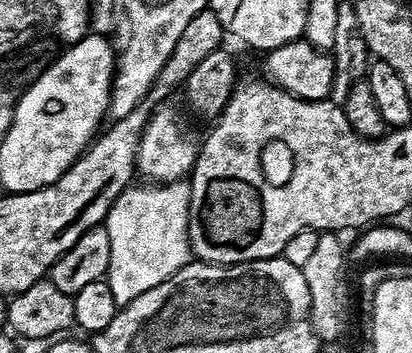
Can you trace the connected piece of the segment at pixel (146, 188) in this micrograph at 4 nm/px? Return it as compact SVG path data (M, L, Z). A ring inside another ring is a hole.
M186 179L170 184L143 182L140 188L128 186L107 211L109 230L109 270L105 277L119 305L133 302L137 294L161 286L165 278L177 274L193 257L189 242L189 198L191 186Z

